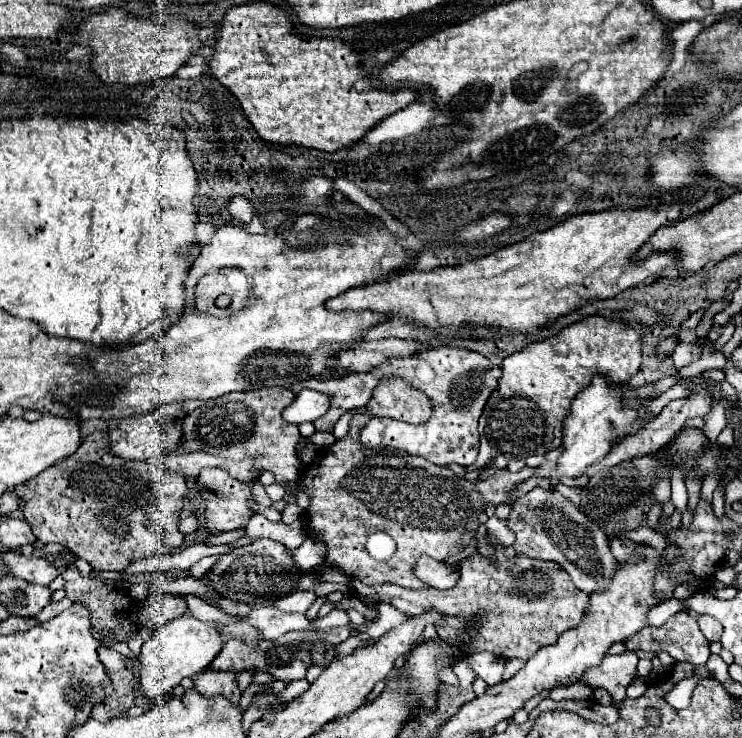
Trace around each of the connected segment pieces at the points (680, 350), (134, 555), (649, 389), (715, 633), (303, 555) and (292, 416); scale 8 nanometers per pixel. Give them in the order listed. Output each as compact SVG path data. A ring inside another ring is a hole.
M679 342L677 346L675 346L675 350L673 350L673 366L677 368L677 370L681 370L683 366L691 365L691 362L695 362L701 356L701 350L703 346L699 344L699 342L695 343L685 343Z
M105 432L89 434L75 454L55 462L55 466L49 466L31 482L17 486L15 492L23 502L23 516L29 522L37 540L45 544L59 542L67 546L77 558L89 562L93 570L123 570L133 560L149 558L155 554L169 554L171 548L179 548L183 544L183 536L177 530L177 522L183 510L187 482L175 472L165 472L161 464L111 456L107 454L107 444L109 440ZM101 512L113 512L125 518L129 522L129 534L125 538L117 538L109 530L103 530L107 538L101 538L101 524L97 522L97 514Z
M665 376L665 378L659 378L653 386L645 386L645 388L641 388L639 392L641 392L641 396L659 396L659 394L663 394L667 388L671 388L671 386L675 386L677 382L681 382L677 376Z
M699 616L699 628L703 632L703 636L709 640L709 642L719 642L721 638L721 632L723 632L723 626L719 620L711 618L711 616Z
M305 538L305 542L297 550L293 550L291 554L293 554L295 564L299 566L299 570L309 572L309 570L313 570L315 566L319 566L323 562L325 546L321 542L315 542L311 538Z
M303 388L301 392L297 392L295 400L283 410L283 420L291 424L313 422L319 416L323 416L325 410L329 410L329 396Z

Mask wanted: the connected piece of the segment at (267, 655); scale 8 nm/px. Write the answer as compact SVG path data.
M331 628L331 630L305 630L305 632L287 632L277 640L261 640L259 646L247 646L247 642L239 642L239 638L231 638L223 650L217 654L217 658L211 662L207 670L235 670L235 672L245 672L245 670L259 670L267 672L277 680L293 682L305 678L305 672L311 664L309 660L309 642L315 638L323 638L327 648L337 646L343 640L349 638L349 628Z

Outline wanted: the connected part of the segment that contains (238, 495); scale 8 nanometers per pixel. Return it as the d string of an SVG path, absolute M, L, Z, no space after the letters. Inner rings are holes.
M205 468L199 474L199 484L201 484L199 492L205 500L201 520L203 520L203 526L209 532L227 532L227 530L237 530L237 528L247 526L249 518L253 516L253 512L249 508L249 500L253 498L251 490L249 490L249 484L233 480L227 472L223 472L219 468L211 468L211 470Z

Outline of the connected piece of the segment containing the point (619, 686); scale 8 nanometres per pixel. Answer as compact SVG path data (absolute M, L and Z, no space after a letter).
M623 652L619 656L607 654L599 666L585 670L579 680L591 688L605 688L613 696L613 702L623 700L625 688L635 680L637 660L635 652Z

